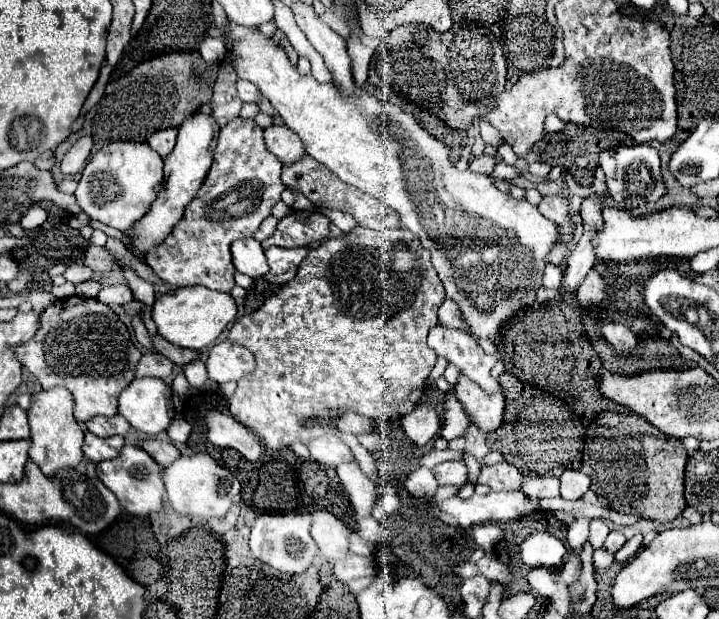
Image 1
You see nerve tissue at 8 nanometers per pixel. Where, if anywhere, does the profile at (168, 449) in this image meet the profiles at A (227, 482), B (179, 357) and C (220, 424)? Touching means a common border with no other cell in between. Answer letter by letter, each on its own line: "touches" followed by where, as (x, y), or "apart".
A: touches (172, 462)
B: apart
C: apart

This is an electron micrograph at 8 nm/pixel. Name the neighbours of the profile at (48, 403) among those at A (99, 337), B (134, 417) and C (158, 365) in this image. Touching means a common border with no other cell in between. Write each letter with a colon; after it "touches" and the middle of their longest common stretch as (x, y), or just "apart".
A: touches (71, 396)
B: apart
C: apart

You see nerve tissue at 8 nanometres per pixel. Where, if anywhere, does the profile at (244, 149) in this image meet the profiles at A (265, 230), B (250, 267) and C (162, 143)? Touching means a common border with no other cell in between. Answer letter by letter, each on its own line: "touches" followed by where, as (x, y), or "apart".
A: touches (260, 224)
B: touches (231, 253)
C: apart

